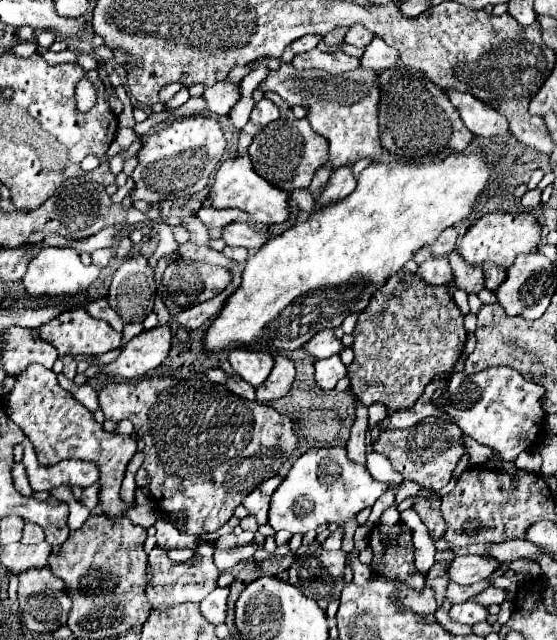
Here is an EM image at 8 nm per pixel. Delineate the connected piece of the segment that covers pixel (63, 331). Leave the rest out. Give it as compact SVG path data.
M85 308L65 310L61 316L43 324L39 328L39 336L45 342L53 344L57 348L59 356L99 356L103 352L109 352L109 350L121 346L121 334L115 332L105 320L91 318Z

